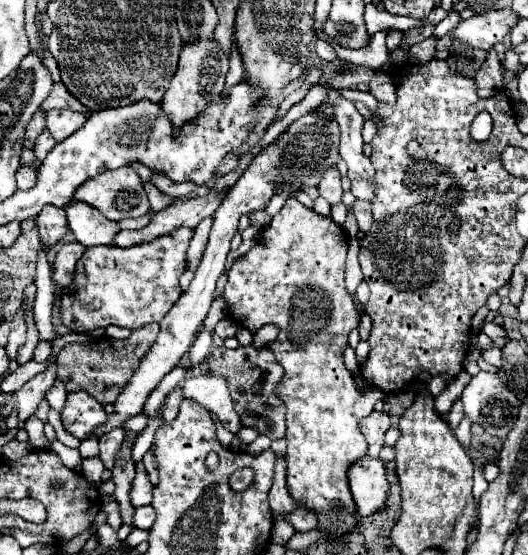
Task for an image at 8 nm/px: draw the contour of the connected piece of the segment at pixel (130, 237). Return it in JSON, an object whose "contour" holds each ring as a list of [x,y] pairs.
{"contour":[[[224,188],[220,192],[210,190],[202,198],[188,198],[184,202],[172,204],[172,206],[164,208],[162,212],[152,214],[152,220],[146,228],[142,228],[142,230],[122,230],[120,234],[116,234],[114,244],[120,246],[120,248],[128,248],[128,246],[134,246],[134,244],[150,242],[150,240],[154,240],[158,236],[164,236],[166,232],[172,232],[172,230],[182,228],[182,226],[196,228],[204,218],[214,216],[214,212],[222,204],[228,190],[230,188]]]}

